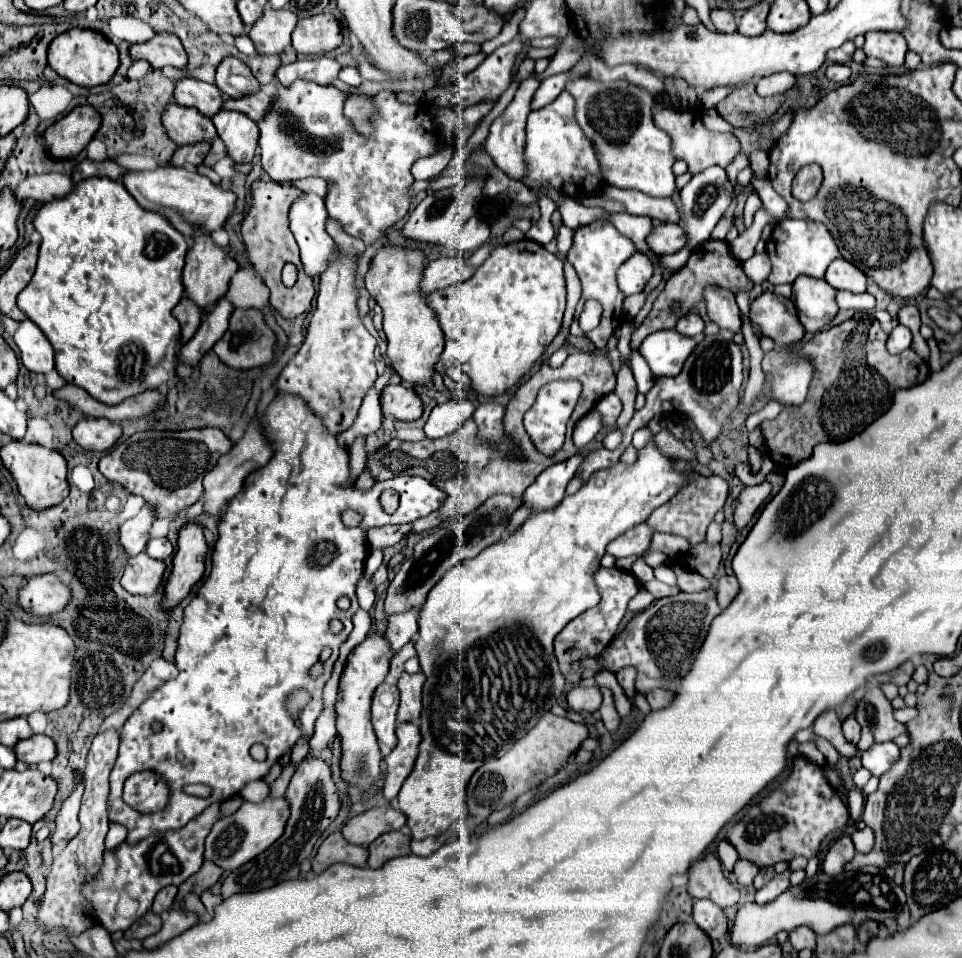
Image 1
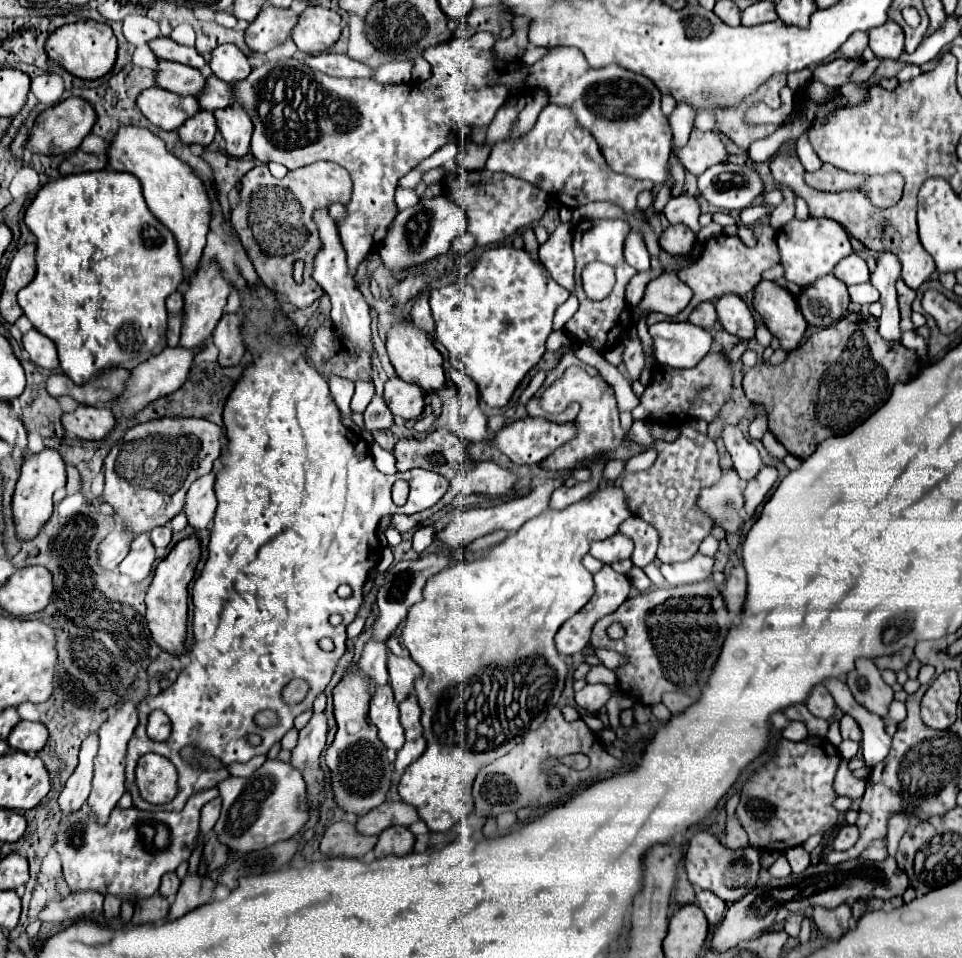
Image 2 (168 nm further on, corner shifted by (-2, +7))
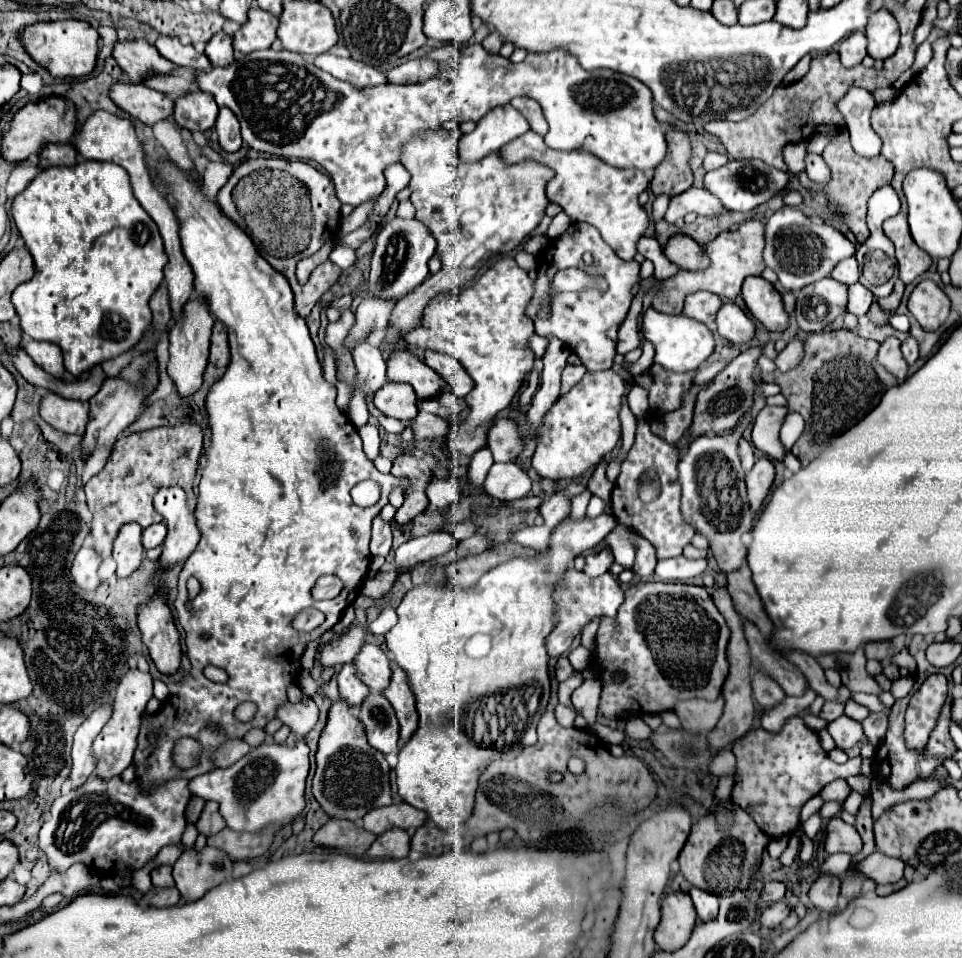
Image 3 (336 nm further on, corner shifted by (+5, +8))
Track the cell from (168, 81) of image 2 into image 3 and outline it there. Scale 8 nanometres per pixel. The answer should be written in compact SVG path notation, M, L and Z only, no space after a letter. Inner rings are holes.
M146 40L116 42L112 56L120 64L120 68L130 76L130 82L136 82L136 84L146 80L146 76L170 74L174 70L174 64L162 58L158 50Z

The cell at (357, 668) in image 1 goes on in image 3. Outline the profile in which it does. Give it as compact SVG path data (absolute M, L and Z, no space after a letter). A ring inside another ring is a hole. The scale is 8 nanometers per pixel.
M342 700L334 702L328 712L328 724L318 742L316 764L318 768L312 780L312 794L328 816L356 822L366 812L392 804L390 766L382 752L370 748L354 708L346 708Z

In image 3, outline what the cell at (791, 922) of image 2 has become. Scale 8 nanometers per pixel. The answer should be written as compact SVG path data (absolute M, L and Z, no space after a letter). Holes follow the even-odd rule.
M776 902L762 914L762 926L766 928L778 928L790 914L790 908L784 902Z

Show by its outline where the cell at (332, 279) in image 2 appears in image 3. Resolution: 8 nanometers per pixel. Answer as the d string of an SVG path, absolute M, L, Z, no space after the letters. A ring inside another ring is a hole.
M358 340L358 344L352 348L352 356L358 368L358 378L362 380L362 388L366 396L372 396L386 384L386 360L382 352L368 340Z

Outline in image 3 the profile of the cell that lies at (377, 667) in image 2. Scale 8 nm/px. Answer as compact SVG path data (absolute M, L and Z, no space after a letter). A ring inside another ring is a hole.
M354 662L344 664L340 674L338 674L338 688L340 688L340 698L344 698L350 706L360 706L362 700L368 696L370 688L358 680L354 672Z

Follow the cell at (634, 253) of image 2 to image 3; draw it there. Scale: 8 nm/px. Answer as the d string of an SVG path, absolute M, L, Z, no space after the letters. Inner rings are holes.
M526 132L520 138L504 144L498 150L498 156L506 164L526 162L534 160L542 166L548 166L554 170L554 178L546 184L546 194L550 202L556 202L562 206L562 210L572 220L582 220L592 226L596 226L602 234L602 238L612 246L612 250L622 260L632 260L636 254L636 244L640 236L644 236L648 228L648 214L638 204L638 194L648 188L650 180L640 170L622 170L614 168L602 160L598 160L594 154L586 150L552 150L544 144L544 138L536 132Z

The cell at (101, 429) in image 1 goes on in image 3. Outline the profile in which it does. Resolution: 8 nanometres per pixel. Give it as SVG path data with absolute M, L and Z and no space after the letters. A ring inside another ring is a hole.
M50 392L40 404L40 416L58 432L82 434L88 424L88 402L68 400Z

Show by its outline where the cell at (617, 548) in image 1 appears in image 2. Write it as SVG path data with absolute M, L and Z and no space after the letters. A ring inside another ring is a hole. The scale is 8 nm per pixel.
M615 533L613 537L591 545L591 555L607 565L621 559L629 559L631 553L633 553L633 541L621 533Z

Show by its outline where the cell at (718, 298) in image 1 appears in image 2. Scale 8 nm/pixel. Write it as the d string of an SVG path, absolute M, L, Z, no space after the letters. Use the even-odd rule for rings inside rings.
M723 295L715 307L717 307L719 321L727 333L731 333L739 339L747 339L747 341L755 337L753 315L741 297Z

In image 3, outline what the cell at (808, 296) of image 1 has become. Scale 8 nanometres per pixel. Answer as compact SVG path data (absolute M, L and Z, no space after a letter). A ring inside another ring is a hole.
M822 278L796 292L794 316L798 326L808 334L824 330L846 310L846 290L848 286L834 278Z

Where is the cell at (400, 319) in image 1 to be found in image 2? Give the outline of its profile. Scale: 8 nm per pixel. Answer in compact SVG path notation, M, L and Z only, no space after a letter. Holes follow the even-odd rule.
M395 323L395 327L387 333L387 353L397 375L407 383L419 385L421 389L425 389L425 393L435 393L445 387L443 357L433 347L431 337L425 331L417 329L413 323Z

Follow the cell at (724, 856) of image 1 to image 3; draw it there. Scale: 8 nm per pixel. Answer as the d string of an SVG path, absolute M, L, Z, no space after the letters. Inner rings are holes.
M723 751L717 755L710 767L710 771L714 776L734 776L736 758L732 751Z

